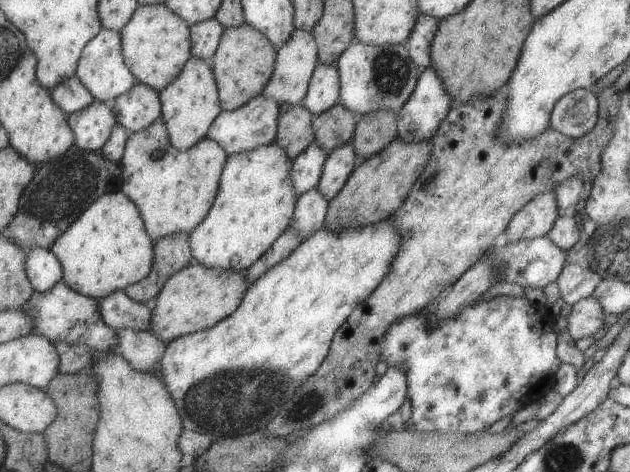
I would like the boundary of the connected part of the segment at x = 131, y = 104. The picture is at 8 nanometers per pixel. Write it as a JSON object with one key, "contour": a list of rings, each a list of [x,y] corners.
{"contour":[[[137,81],[127,93],[121,94],[115,99],[112,111],[115,113],[118,124],[124,126],[132,133],[143,130],[162,116],[162,104],[160,92]]]}

